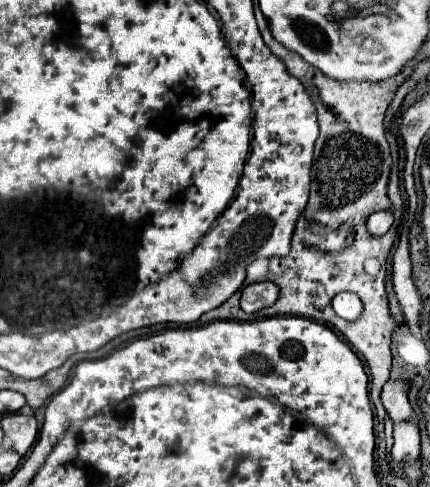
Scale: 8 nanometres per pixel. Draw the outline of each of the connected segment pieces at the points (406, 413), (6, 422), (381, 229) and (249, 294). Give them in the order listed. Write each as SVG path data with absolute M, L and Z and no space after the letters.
M387 382L383 386L383 392L381 392L381 402L387 410L387 414L391 416L391 420L397 424L397 422L405 422L405 420L411 420L413 416L413 410L411 410L411 404L407 400L407 384L405 382Z
M9 414L1 420L5 436L13 440L13 450L19 454L25 454L35 438L37 438L37 420L35 416L25 416L25 414Z
M381 210L381 212L375 212L369 216L367 220L367 230L373 234L373 236L381 236L385 234L393 224L393 214L389 210Z
M273 282L249 284L241 292L241 310L251 314L251 312L257 312L261 308L267 308L267 306L275 304L277 298L279 298L277 284L273 284Z

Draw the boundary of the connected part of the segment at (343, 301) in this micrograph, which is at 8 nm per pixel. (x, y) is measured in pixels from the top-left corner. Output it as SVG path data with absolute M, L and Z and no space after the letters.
M341 292L333 298L333 310L337 316L345 318L345 320L355 320L361 310L363 310L363 304L359 300L357 294L351 294L351 292Z

